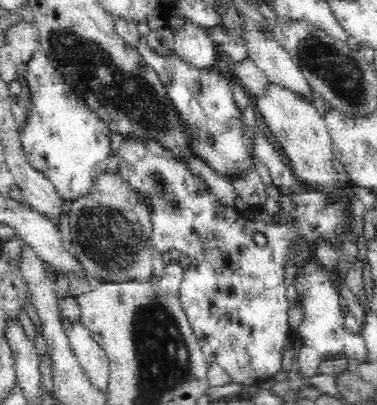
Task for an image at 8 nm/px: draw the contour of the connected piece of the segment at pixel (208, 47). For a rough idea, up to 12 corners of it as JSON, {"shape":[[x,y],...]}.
{"shape":[[187,20],[172,32],[175,55],[196,69],[216,58],[207,29]]}

